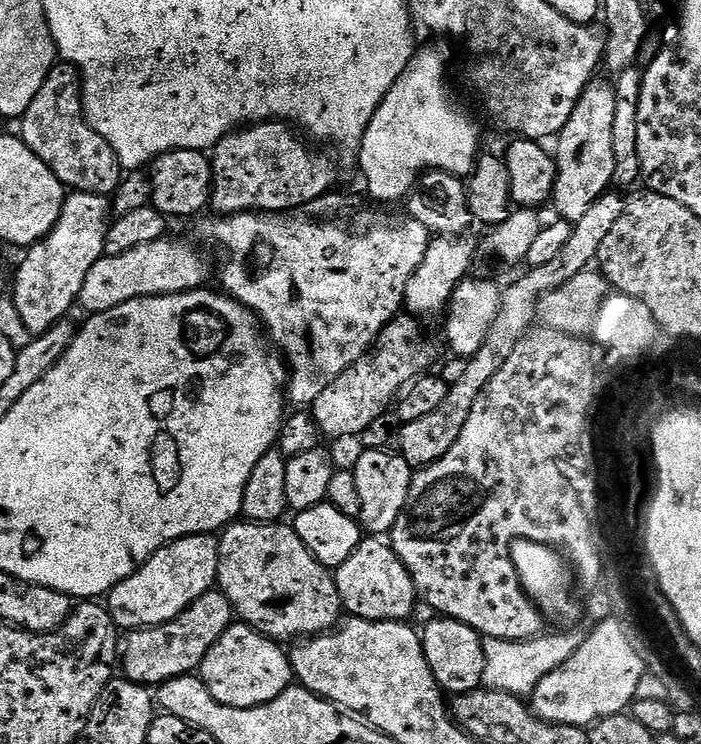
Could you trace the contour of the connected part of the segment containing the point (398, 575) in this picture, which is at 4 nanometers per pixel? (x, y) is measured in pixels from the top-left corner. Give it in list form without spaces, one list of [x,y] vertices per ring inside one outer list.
[[[372,534],[361,539],[360,545],[335,569],[336,585],[340,591],[340,602],[353,617],[362,620],[394,620],[404,622],[418,604],[416,579],[408,567],[398,558],[391,543],[384,544],[379,535]]]

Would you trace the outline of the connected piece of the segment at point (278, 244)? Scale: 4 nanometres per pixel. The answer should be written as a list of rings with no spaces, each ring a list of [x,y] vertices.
[[[240,212],[237,216],[208,220],[200,232],[208,240],[216,239],[228,251],[219,287],[256,316],[266,329],[267,339],[282,353],[290,369],[287,399],[296,406],[311,406],[326,386],[369,355],[381,330],[401,315],[406,284],[422,264],[430,233],[422,222],[399,220],[396,216],[376,216],[365,228],[343,228],[336,224],[340,222],[321,222],[316,218],[292,219],[296,218]]]

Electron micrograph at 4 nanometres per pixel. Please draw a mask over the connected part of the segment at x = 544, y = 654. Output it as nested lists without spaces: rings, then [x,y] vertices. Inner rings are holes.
[[[564,632],[561,636],[541,634],[529,640],[503,640],[487,638],[484,640],[484,683],[483,687],[493,688],[506,694],[521,698],[531,697],[533,690],[554,670],[558,670],[578,650],[579,635]]]

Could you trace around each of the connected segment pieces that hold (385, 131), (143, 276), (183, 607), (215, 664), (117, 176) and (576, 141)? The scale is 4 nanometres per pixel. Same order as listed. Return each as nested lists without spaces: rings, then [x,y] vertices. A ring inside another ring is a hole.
[[[424,48],[413,55],[408,69],[394,82],[386,98],[378,106],[363,140],[358,145],[360,168],[368,183],[368,192],[376,200],[400,200],[409,195],[418,183],[418,177],[434,168],[461,178],[472,175],[480,148],[480,132],[472,116],[452,97],[448,80],[444,77],[444,56],[436,48]]]
[[[165,238],[146,242],[146,246],[138,246],[135,250],[126,250],[126,254],[101,256],[94,266],[90,266],[86,282],[82,282],[78,304],[88,314],[105,312],[134,298],[192,292],[195,288],[205,287],[207,278],[208,260],[194,245],[184,240]]]
[[[212,534],[186,536],[182,540],[174,541],[166,548],[158,549],[145,564],[140,565],[140,569],[133,576],[126,578],[118,586],[114,586],[106,597],[108,613],[112,615],[112,621],[120,630],[135,630],[165,624],[184,613],[203,592],[213,591],[214,585],[217,583],[216,575],[219,569],[219,539]]]
[[[236,622],[210,646],[210,654],[200,663],[198,675],[210,694],[226,706],[262,706],[281,696],[294,680],[289,653],[280,648],[283,647],[277,641],[257,632],[255,627]]]
[[[57,62],[52,67],[46,82],[42,82],[42,90],[34,94],[34,102],[19,117],[18,124],[20,139],[50,166],[65,189],[111,197],[120,185],[122,169],[110,142],[95,132],[84,117],[82,77],[76,65]]]
[[[593,79],[584,93],[576,99],[570,122],[555,141],[556,185],[552,191],[551,207],[556,207],[559,219],[575,222],[594,206],[599,196],[613,187],[614,178],[614,106],[616,89],[611,83]]]

